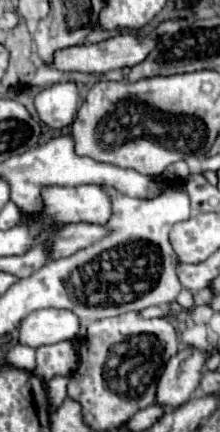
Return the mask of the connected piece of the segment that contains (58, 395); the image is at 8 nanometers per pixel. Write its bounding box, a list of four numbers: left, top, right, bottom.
[46,376,68,412]

